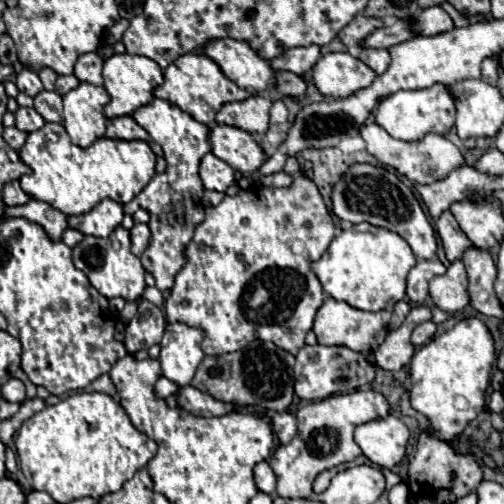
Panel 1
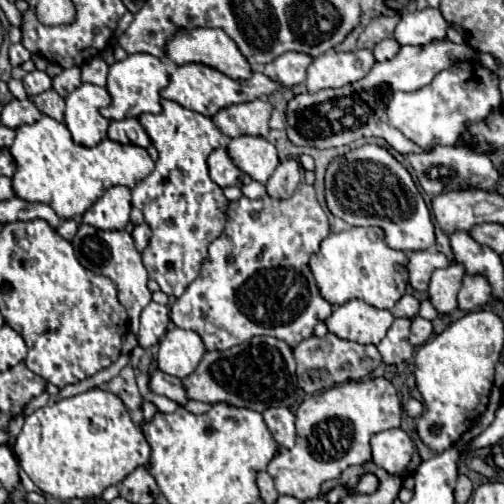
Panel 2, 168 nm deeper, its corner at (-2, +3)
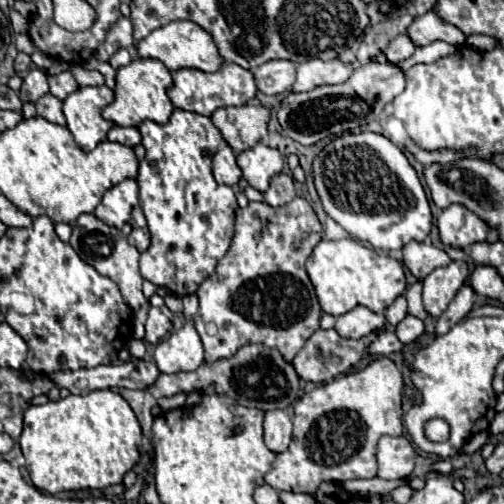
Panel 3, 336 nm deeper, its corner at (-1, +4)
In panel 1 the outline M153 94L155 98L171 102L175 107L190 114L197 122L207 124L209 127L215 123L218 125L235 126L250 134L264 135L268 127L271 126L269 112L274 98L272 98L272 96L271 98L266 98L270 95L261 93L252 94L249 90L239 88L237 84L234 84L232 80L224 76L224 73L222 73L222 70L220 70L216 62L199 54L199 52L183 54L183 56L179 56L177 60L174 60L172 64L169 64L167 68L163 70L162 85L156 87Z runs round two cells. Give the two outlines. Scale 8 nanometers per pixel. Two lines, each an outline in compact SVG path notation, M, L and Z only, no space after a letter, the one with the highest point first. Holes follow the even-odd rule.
M199 52L183 54L163 70L163 83L154 89L154 97L166 100L187 112L197 122L211 127L215 123L216 113L223 104L246 100L251 91L239 88L232 80L226 78L216 62L199 54Z
M253 93L246 100L223 104L216 113L215 124L235 126L250 134L264 135L268 127L269 112L274 98L268 94Z

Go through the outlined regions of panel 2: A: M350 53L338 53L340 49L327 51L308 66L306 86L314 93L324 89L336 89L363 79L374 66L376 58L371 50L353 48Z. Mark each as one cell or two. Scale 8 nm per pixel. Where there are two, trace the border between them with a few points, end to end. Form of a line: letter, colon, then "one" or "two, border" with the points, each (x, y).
A: one

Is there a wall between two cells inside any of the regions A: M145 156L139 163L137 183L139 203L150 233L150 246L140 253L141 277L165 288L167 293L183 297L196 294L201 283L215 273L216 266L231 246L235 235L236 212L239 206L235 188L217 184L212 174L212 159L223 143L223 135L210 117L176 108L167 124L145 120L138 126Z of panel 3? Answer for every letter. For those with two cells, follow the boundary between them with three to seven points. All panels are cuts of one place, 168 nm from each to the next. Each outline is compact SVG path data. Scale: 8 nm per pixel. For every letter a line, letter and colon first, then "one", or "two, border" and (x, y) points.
A: one

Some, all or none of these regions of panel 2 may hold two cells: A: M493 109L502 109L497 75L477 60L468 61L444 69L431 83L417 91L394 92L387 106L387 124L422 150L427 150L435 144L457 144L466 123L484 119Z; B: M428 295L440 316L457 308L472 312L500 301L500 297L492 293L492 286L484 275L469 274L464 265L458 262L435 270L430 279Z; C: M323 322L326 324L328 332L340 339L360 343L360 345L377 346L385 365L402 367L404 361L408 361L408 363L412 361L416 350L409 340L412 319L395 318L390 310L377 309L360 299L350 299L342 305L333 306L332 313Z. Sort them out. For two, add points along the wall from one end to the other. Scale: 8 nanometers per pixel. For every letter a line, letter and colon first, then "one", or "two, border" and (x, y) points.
A: one
B: two, border (466, 272), (463, 275), (461, 287), (456, 297), (458, 307)
C: two, border (395, 318), (385, 332), (377, 346)

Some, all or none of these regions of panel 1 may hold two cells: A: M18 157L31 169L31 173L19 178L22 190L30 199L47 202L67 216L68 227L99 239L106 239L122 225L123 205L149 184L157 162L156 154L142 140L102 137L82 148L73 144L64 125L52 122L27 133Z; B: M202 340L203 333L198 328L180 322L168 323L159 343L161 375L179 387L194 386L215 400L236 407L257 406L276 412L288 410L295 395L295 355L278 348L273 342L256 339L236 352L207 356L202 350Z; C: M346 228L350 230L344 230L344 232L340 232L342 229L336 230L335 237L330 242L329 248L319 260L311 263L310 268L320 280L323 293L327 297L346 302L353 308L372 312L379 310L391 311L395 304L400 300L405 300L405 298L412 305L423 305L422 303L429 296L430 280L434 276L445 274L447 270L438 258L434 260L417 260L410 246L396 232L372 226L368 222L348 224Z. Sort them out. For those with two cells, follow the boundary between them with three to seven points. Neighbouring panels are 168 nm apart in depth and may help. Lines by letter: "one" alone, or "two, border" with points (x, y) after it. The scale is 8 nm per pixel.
A: two, border (123, 204), (115, 199), (104, 198), (88, 211), (67, 217)
B: two, border (205, 355), (197, 366), (189, 382), (190, 384)
C: two, border (417, 260), (406, 276), (406, 297)

